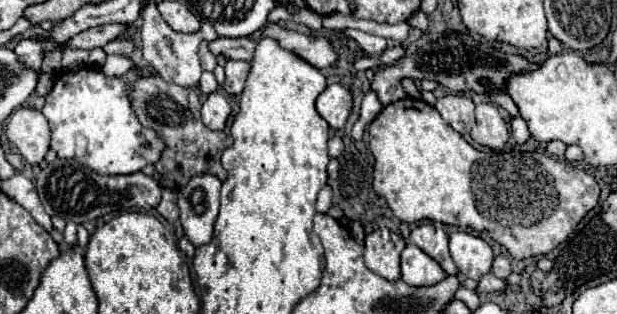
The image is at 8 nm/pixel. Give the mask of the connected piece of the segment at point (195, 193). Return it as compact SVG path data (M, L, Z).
M211 174L193 176L189 184L179 190L179 220L193 246L203 246L213 238L213 224L219 212L219 190L221 180Z

